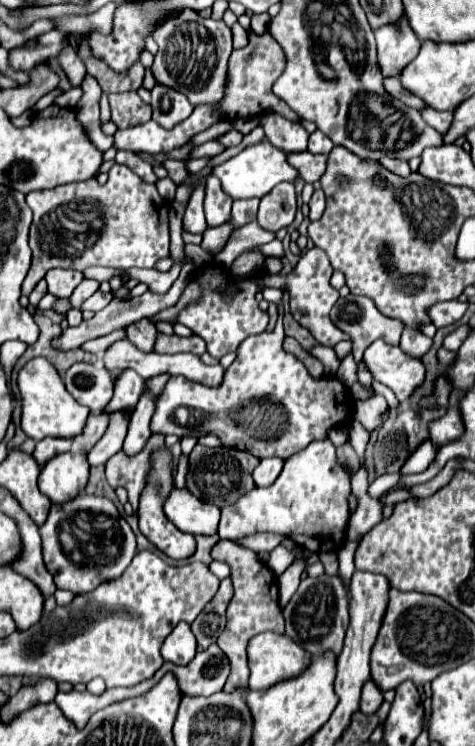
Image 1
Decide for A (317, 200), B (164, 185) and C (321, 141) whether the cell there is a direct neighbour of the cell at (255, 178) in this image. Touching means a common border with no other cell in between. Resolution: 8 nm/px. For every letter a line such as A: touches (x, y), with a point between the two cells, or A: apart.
A: apart
B: apart
C: apart

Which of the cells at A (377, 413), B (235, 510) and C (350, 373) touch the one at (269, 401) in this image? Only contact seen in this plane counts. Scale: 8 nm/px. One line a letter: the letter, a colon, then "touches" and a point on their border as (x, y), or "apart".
A: touches (350, 412)
B: touches (305, 447)
C: touches (341, 382)

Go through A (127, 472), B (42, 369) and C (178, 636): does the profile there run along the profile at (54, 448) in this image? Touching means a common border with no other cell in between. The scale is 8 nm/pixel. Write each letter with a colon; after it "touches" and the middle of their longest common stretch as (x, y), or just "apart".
A: apart
B: touches (54, 437)
C: apart

